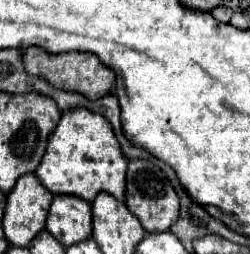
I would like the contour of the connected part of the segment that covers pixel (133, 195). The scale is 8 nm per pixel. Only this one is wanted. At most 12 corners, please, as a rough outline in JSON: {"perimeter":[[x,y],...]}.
{"perimeter":[[130,160],[126,206],[146,232],[166,232],[180,200],[162,170]]}

